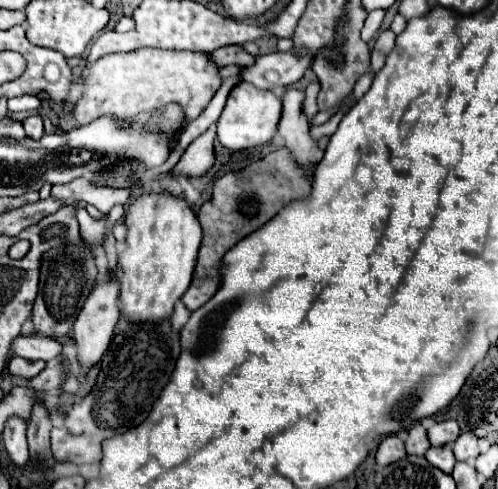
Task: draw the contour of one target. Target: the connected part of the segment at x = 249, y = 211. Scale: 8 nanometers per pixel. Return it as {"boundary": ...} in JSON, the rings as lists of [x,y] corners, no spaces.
{"boundary":[[[279,148],[265,156],[259,162],[249,164],[247,168],[239,172],[227,172],[221,178],[215,180],[213,196],[209,202],[203,204],[197,218],[203,228],[203,242],[199,248],[195,272],[191,286],[181,296],[185,306],[189,310],[201,308],[221,286],[221,262],[223,256],[245,236],[259,230],[263,224],[267,224],[273,216],[277,216],[279,210],[283,210],[287,204],[307,198],[311,190],[309,180],[303,176],[303,172],[297,168],[291,152],[287,148]]]}

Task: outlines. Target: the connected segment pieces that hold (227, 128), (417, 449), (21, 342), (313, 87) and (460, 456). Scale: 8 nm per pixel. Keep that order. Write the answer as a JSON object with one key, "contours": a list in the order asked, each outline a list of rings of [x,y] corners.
{"contours":[[[[239,82],[231,90],[223,114],[217,122],[217,136],[221,144],[233,152],[241,152],[271,142],[277,132],[277,124],[281,120],[281,108],[283,108],[281,98],[275,92],[253,88],[253,84],[249,82]]],[[[417,422],[413,424],[413,428],[409,430],[409,438],[405,442],[405,448],[407,448],[407,454],[417,454],[417,456],[423,456],[427,450],[429,450],[429,440],[427,440],[427,432],[425,428]]],[[[39,334],[33,336],[17,336],[11,342],[11,352],[15,356],[21,356],[25,360],[55,360],[59,356],[59,352],[63,350],[63,346],[59,342],[55,342],[53,338],[43,338]]],[[[317,82],[309,84],[307,90],[305,90],[305,116],[309,120],[313,120],[315,114],[319,112],[319,108],[317,108],[317,92],[319,92],[319,84]]],[[[463,432],[455,440],[455,444],[453,444],[453,452],[455,452],[457,460],[473,462],[481,454],[481,450],[479,450],[479,438],[473,432]]]]}

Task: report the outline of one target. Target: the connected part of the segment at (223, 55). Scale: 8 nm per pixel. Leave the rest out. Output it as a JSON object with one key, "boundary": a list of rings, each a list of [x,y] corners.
{"boundary":[[[223,46],[219,50],[215,50],[211,54],[211,60],[217,66],[229,66],[229,64],[237,64],[237,66],[251,66],[255,62],[253,56],[249,56],[247,52],[243,52],[239,46]]]}

